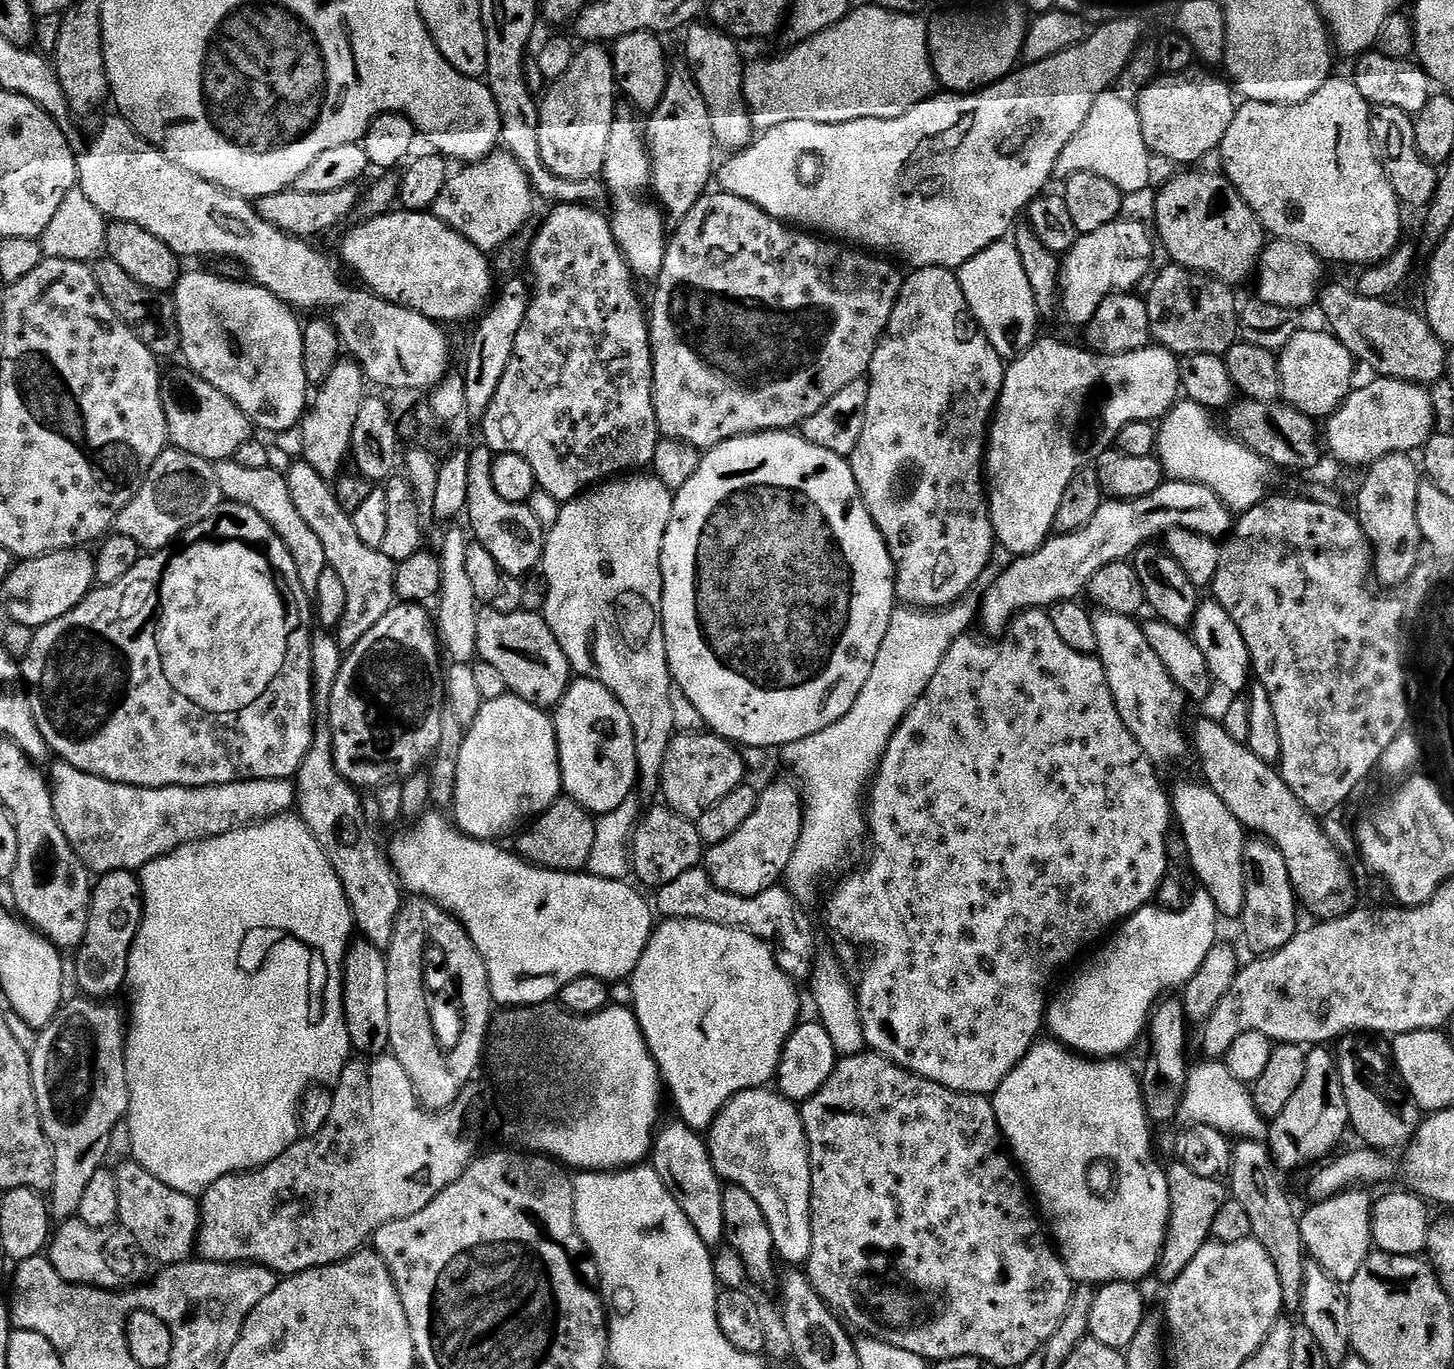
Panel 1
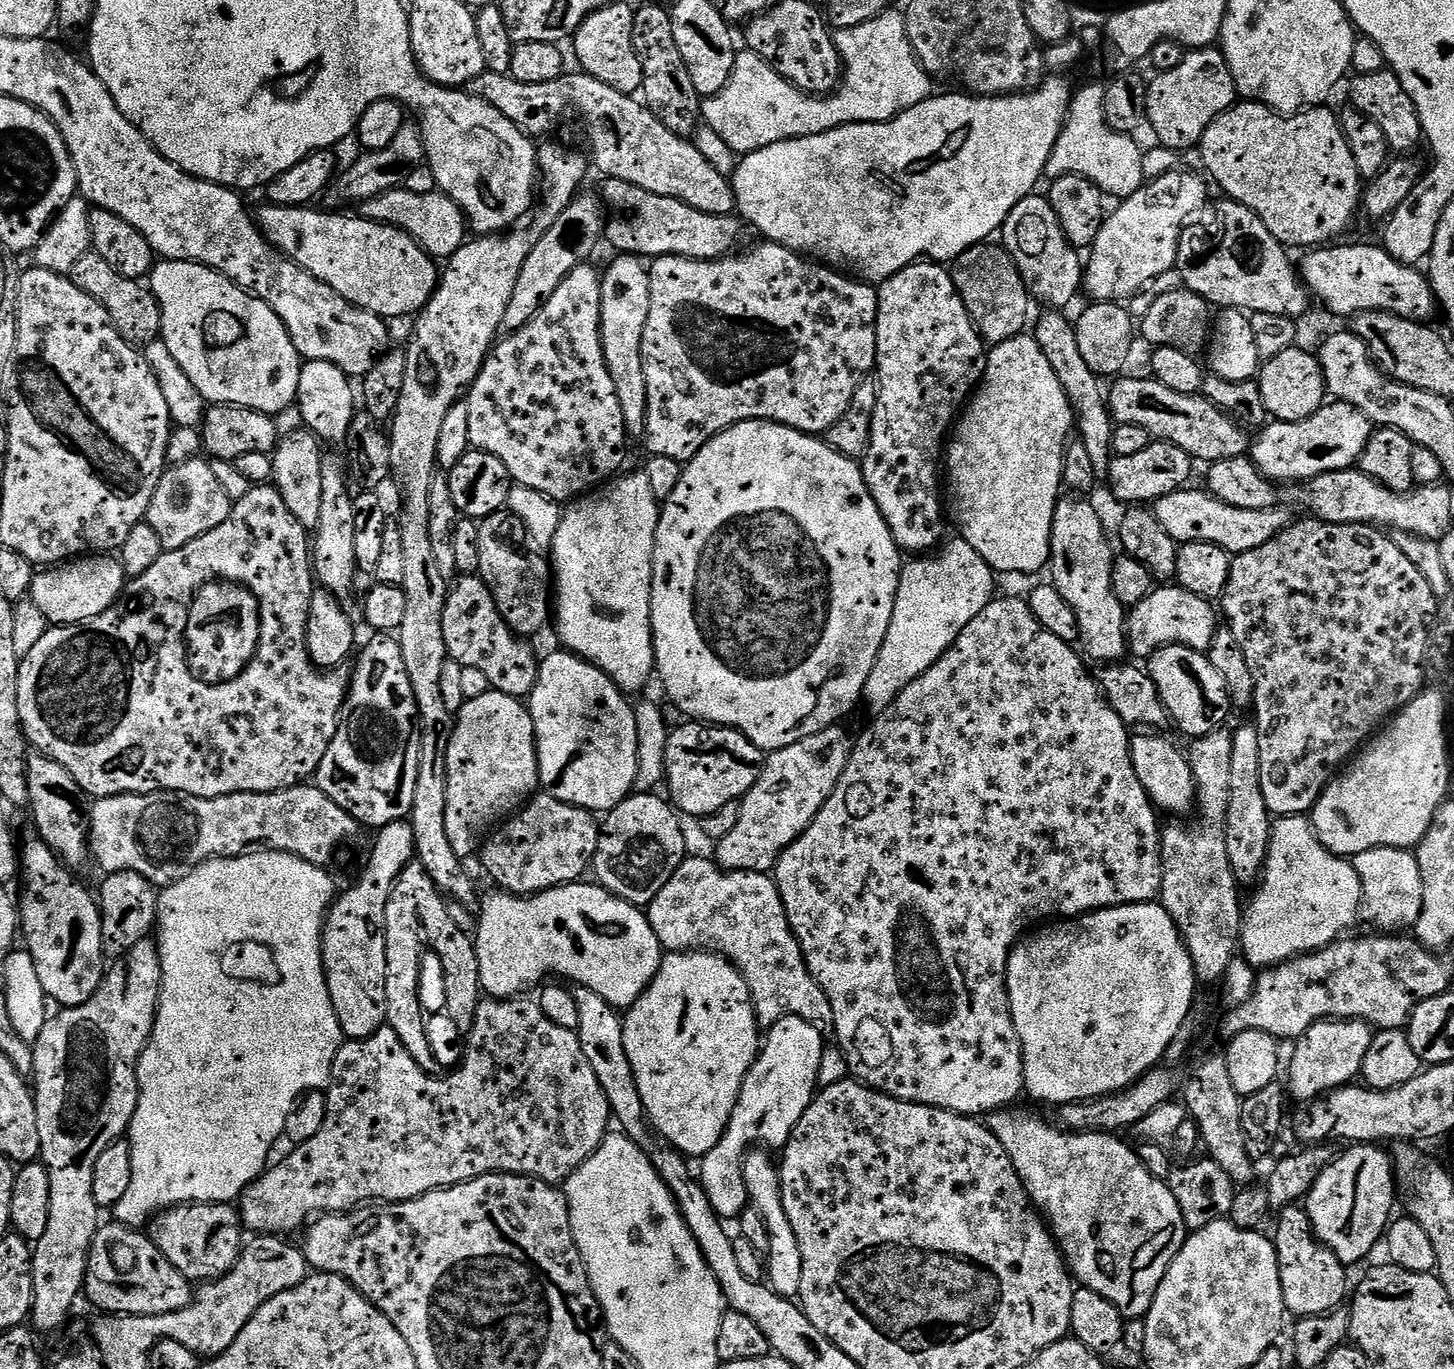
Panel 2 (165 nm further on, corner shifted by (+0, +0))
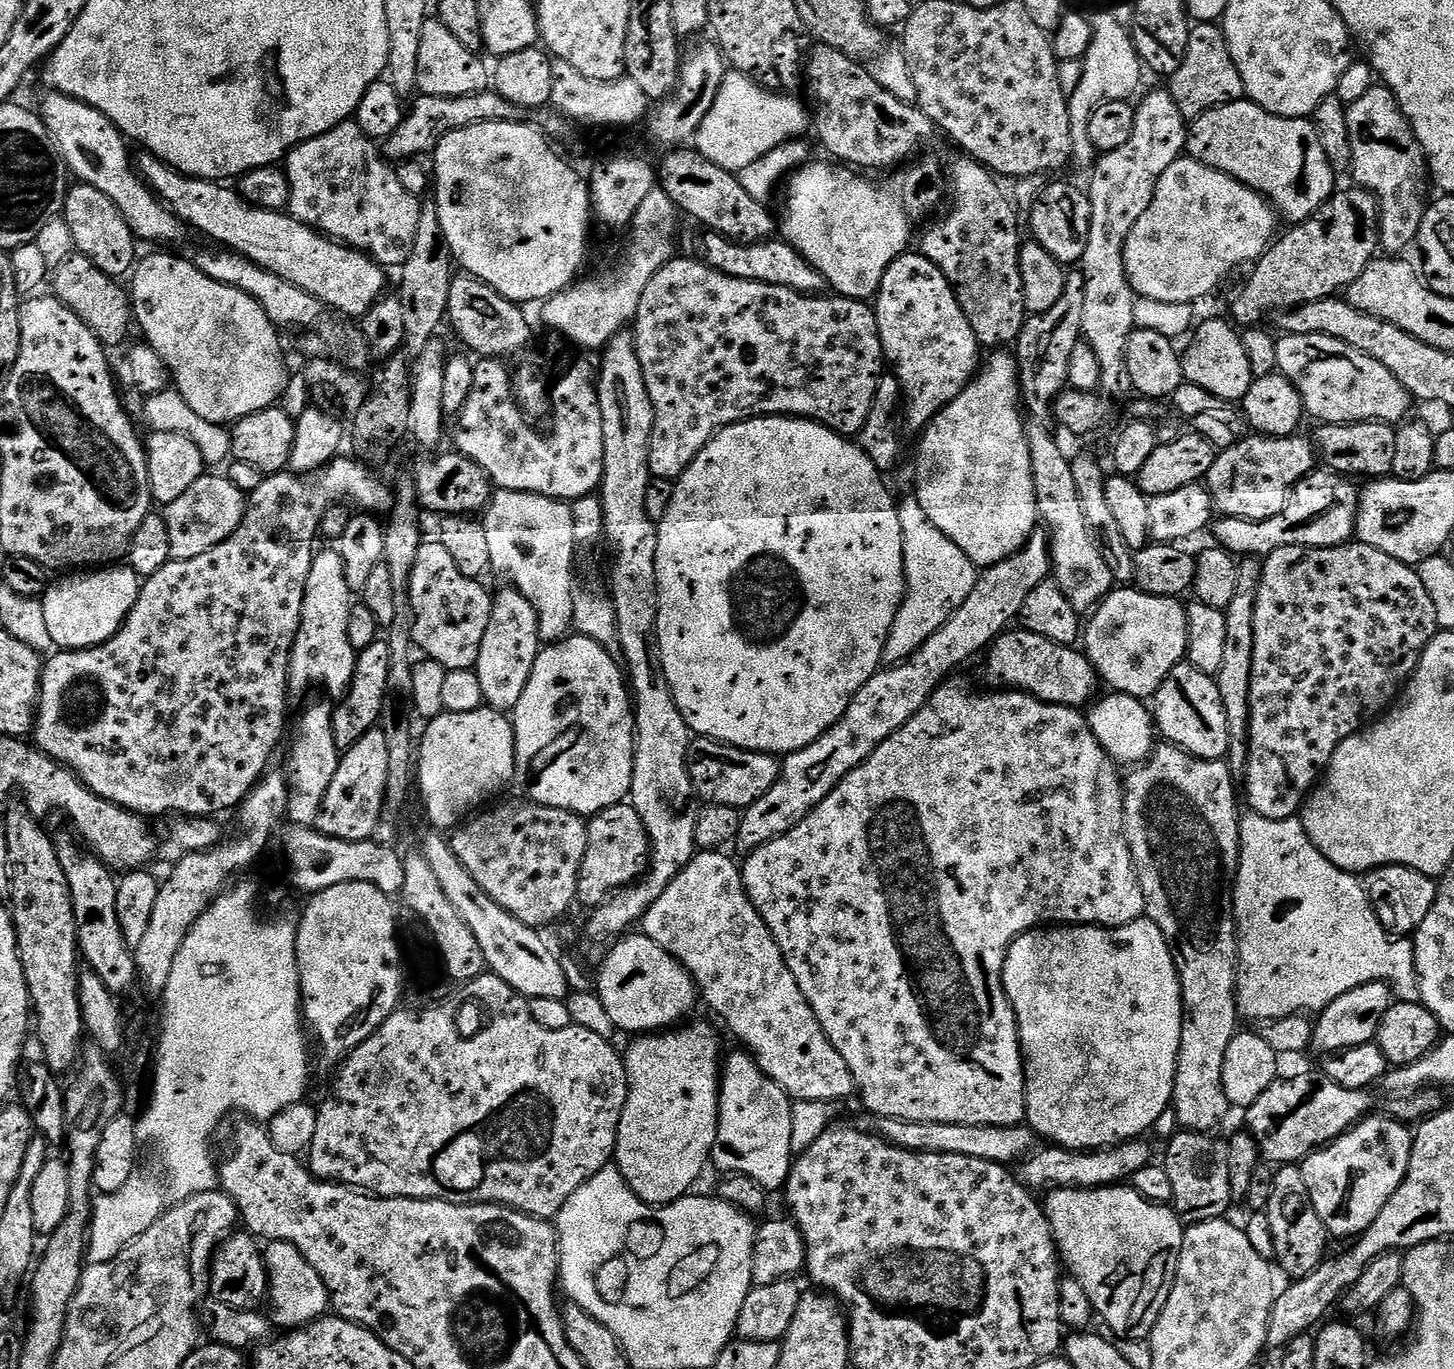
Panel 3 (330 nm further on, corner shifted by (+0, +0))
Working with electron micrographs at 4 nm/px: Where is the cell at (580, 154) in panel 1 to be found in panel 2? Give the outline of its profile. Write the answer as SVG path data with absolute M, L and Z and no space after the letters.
M543 144L537 149L537 167L538 167L538 203L533 207L530 215L527 217L526 223L523 226L513 226L507 229L506 234L480 234L475 238L469 239L466 243L454 253L453 256L447 257L446 264L448 269L443 269L442 275L439 277L436 290L432 294L432 299L428 301L425 308L420 309L418 315L415 317L416 325L412 328L412 341L409 342L408 348L406 347L406 382L402 382L402 394L398 398L398 406L396 412L393 414L390 421L390 439L392 442L392 476L394 480L400 483L400 488L404 491L404 513L398 516L398 523L400 526L400 533L402 534L402 555L403 555L403 573L402 582L399 587L403 588L406 594L406 615L402 618L402 626L398 633L398 639L400 642L400 649L402 650L402 662L406 662L406 674L408 675L408 687L410 689L411 699L414 701L414 707L416 709L416 715L420 722L420 733L422 734L422 754L418 758L418 786L414 786L414 806L412 807L412 815L410 817L410 823L414 830L414 842L416 843L416 855L415 859L420 860L422 866L426 868L426 873L430 876L437 888L445 897L457 900L464 908L475 909L478 904L478 895L476 896L476 884L472 881L470 873L464 869L465 861L458 854L454 854L454 846L450 846L450 838L446 835L446 786L448 785L448 747L450 746L450 738L452 737L452 730L454 727L454 713L450 710L446 710L446 702L442 698L442 666L445 660L449 659L448 651L446 650L446 638L442 632L442 616L446 610L446 598L450 591L450 580L442 574L442 570L438 570L438 558L434 558L434 546L430 546L430 490L432 484L438 478L438 465L436 463L436 455L438 454L438 437L442 434L442 422L446 422L446 414L450 414L450 410L455 406L467 393L468 389L472 387L472 383L478 378L478 374L482 370L484 361L488 358L488 353L492 351L494 345L497 343L498 335L502 329L502 318L506 318L506 306L510 306L510 294L514 294L514 286L518 283L518 274L522 274L522 262L526 262L526 258L530 258L530 250L534 250L534 246L538 241L544 237L546 230L550 230L550 226L554 226L554 222L558 222L558 214L562 214L562 210L566 210L566 206L570 206L570 202L581 191L580 184L583 182L588 168L590 169L590 162L587 155L584 155L570 150L560 144Z

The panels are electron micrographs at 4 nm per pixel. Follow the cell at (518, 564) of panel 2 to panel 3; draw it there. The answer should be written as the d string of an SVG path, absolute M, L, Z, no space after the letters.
M504 586L500 593L495 593L486 638L482 638L482 650L474 669L487 707L508 714L518 706L518 698L522 698L522 690L526 690L526 682L530 682L536 657L542 651L540 624L542 617L516 588Z

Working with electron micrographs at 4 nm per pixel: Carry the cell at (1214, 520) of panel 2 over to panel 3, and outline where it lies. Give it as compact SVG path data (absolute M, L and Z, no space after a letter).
M1313 470L1296 483L1286 506L1274 518L1243 520L1233 516L1220 516L1211 525L1215 543L1237 558L1257 556L1263 558L1282 546L1307 548L1333 548L1349 543L1356 530L1356 507L1360 501L1357 485L1349 477L1335 471Z

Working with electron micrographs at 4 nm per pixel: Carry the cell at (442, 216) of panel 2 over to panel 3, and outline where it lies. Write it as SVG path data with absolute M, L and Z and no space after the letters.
M355 122L342 123L326 134L296 145L286 157L286 171L292 187L287 211L298 222L309 224L316 231L347 244L349 248L367 252L385 269L399 269L408 261L416 232L419 230L421 197L406 194L402 182L398 182L396 168L385 160L377 141L371 140Z

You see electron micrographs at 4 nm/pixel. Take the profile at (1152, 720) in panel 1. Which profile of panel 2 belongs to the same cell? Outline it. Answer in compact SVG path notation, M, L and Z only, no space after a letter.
M1064 498L1056 505L1054 522L1052 523L1052 559L1050 561L1051 583L1055 584L1058 594L1070 602L1070 610L1078 618L1078 630L1082 637L1083 651L1089 657L1099 662L1120 662L1125 658L1130 648L1129 613L1122 602L1118 602L1118 594L1114 594L1112 581L1112 561L1114 551L1108 545L1108 536L1104 533L1104 524L1092 504L1087 504L1084 498Z

